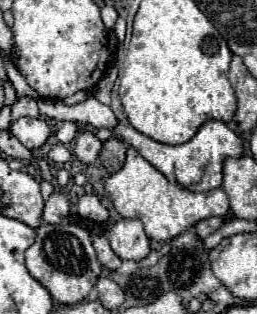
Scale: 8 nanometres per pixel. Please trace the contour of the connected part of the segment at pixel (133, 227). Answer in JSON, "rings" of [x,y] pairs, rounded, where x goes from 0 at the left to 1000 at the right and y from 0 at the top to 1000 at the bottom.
{"rings":[[[467,694],[428,732],[428,783],[475,828],[553,828],[584,803],[584,764],[545,701]]]}

